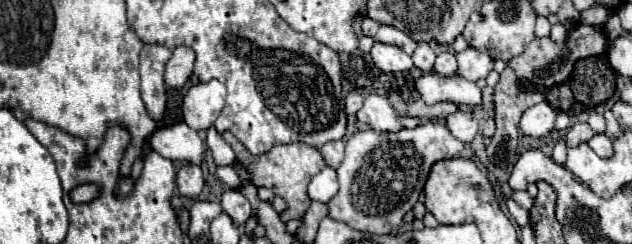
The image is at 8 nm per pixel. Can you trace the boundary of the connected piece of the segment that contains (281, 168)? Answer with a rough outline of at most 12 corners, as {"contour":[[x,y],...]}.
{"contour":[[232,133],[222,137],[250,183],[286,201],[282,221],[302,219],[310,207],[312,175],[326,167],[304,143],[274,145],[252,155]]}

